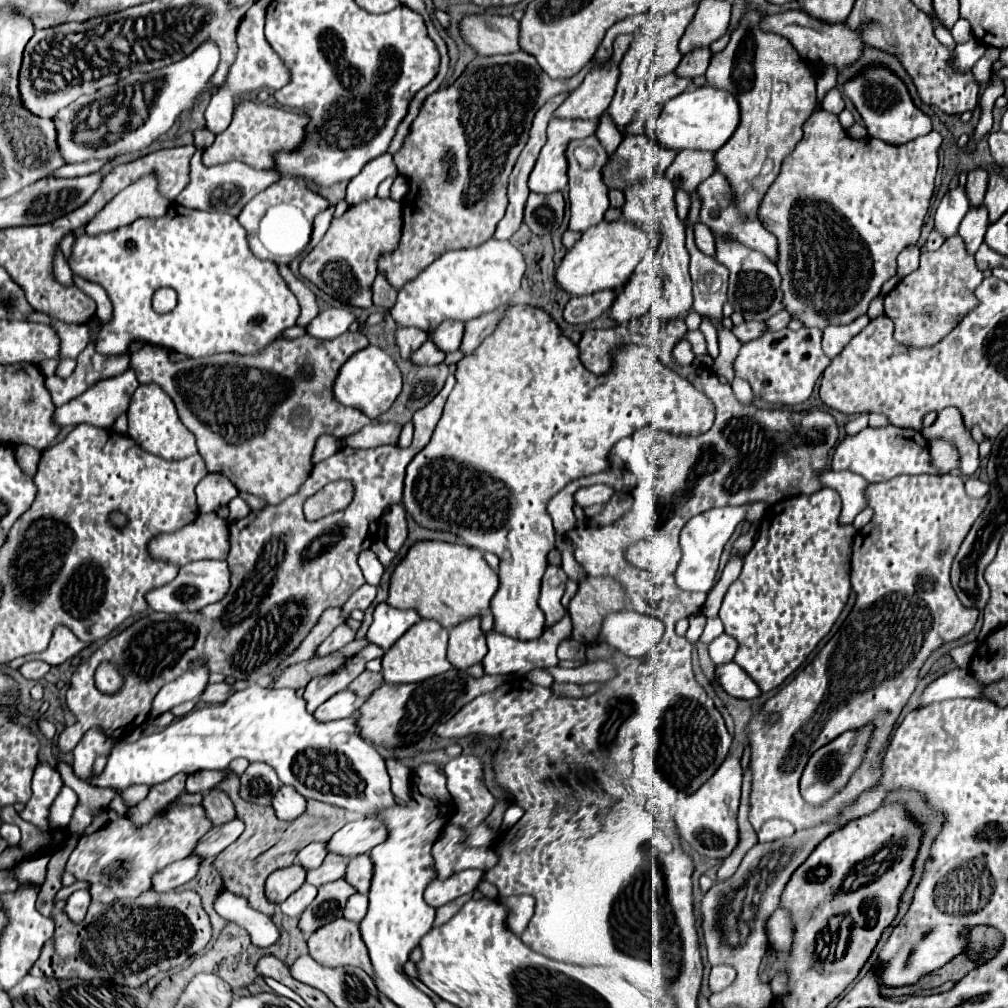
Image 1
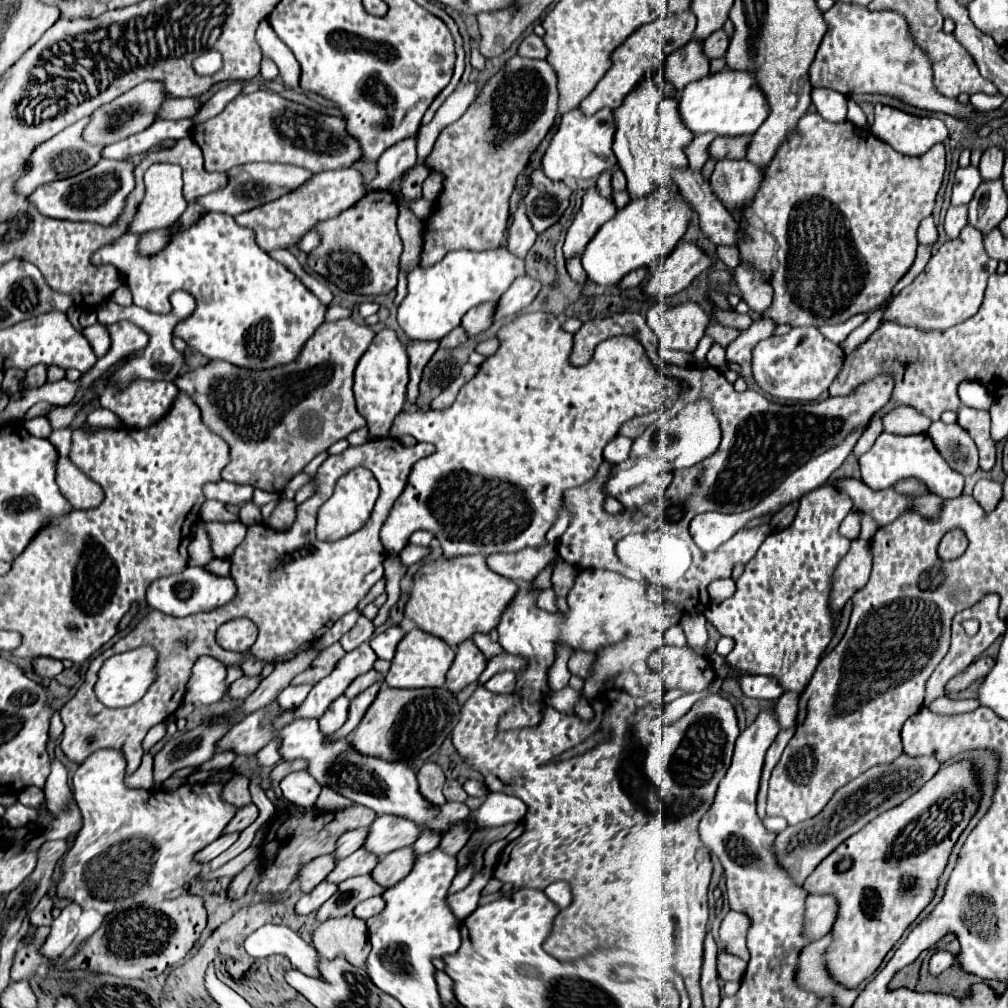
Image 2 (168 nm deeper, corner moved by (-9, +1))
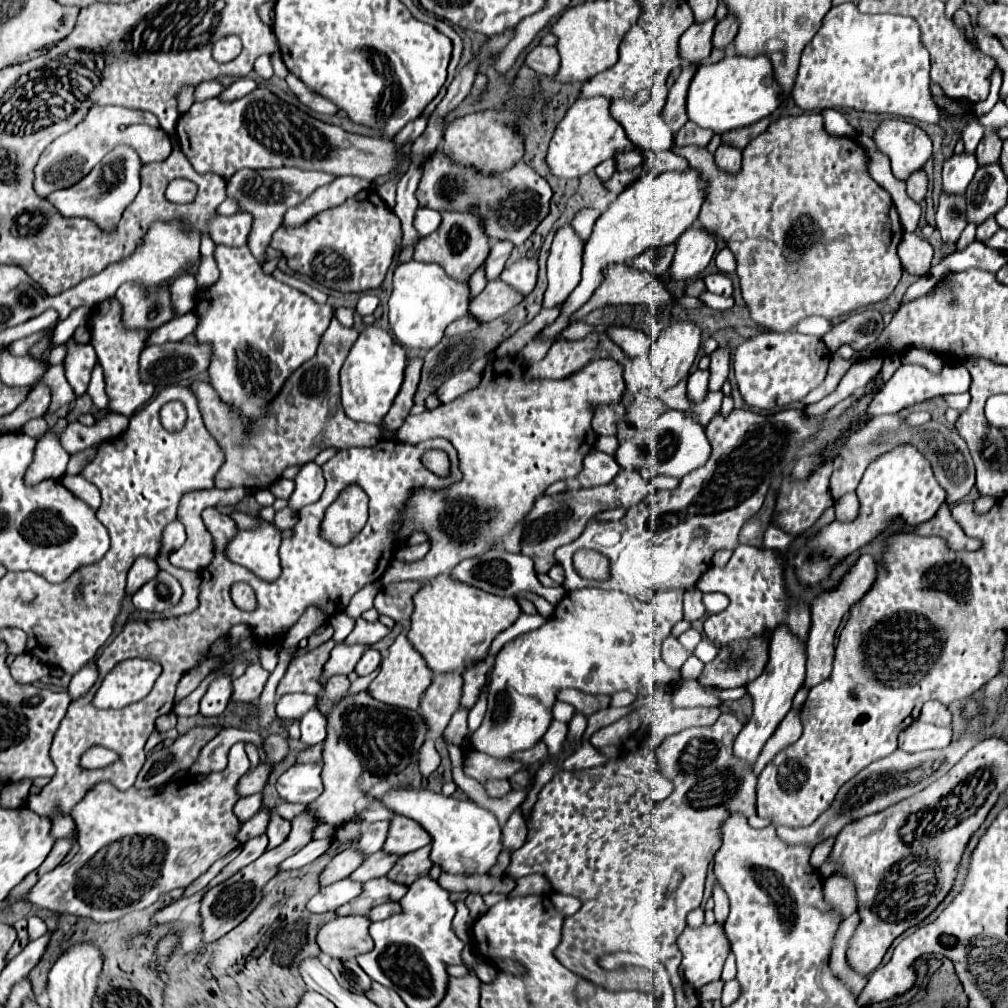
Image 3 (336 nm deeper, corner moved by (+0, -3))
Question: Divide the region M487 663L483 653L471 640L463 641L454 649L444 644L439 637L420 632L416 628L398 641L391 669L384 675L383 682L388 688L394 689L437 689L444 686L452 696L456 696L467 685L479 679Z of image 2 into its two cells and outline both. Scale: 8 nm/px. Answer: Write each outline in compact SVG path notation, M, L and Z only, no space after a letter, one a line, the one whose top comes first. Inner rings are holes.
M418 628L413 629L398 641L391 660L391 669L384 675L383 682L388 688L394 689L437 689L444 686L447 671L451 668L455 655L456 650L444 644L439 637L420 632Z
M471 640L463 641L455 650L455 658L444 681L444 689L452 696L456 696L473 681L477 681L488 663Z

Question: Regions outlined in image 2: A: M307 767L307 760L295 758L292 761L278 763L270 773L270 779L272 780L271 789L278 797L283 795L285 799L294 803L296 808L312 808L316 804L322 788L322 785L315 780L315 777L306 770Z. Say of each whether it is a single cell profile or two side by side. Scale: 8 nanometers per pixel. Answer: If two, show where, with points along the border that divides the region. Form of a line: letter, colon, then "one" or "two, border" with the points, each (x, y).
A: two, border (305, 770), (299, 769), (287, 774), (278, 783), (281, 794)

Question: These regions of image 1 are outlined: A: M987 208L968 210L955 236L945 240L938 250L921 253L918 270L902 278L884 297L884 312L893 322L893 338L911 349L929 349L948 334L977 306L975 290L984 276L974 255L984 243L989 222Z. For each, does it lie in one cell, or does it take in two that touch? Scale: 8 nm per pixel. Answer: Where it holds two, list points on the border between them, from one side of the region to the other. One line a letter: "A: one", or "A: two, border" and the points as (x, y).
A: two, border (957, 233), (966, 251), (972, 255)

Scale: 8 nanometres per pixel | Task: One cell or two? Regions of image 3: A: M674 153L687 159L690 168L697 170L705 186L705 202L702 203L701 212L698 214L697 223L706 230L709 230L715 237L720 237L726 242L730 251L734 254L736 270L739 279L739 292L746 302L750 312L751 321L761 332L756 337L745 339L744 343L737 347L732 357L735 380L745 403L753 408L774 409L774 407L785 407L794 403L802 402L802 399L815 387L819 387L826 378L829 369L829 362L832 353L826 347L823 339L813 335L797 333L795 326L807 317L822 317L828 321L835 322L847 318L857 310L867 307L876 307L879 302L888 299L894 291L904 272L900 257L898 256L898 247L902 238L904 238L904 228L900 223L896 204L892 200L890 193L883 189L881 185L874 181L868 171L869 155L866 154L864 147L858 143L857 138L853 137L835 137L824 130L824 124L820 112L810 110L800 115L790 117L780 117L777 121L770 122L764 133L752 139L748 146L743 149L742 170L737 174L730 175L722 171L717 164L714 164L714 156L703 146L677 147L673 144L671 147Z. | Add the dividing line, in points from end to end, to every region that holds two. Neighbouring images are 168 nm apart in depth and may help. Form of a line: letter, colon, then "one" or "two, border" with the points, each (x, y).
A: two, border (761, 330), (767, 329), (776, 332), (794, 330)

